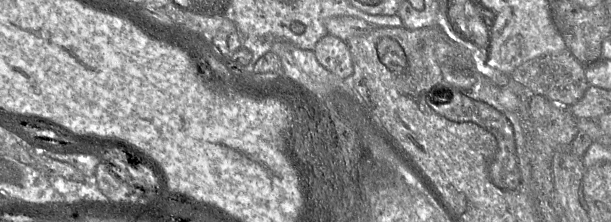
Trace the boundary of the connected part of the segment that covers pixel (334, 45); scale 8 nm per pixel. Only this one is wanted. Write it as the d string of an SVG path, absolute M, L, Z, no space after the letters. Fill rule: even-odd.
M327 34L317 42L313 52L325 69L341 79L351 81L353 64L345 41Z

